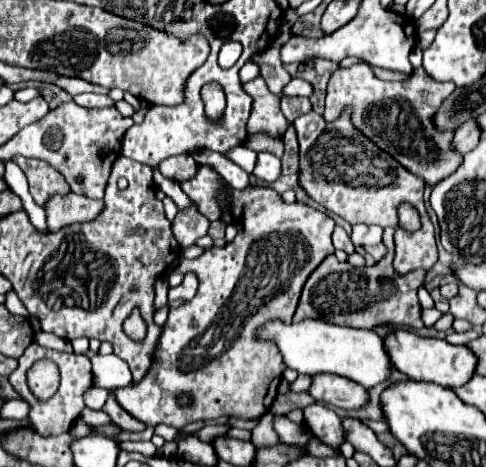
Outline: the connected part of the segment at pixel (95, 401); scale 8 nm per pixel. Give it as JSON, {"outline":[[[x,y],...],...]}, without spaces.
{"outline":[[[91,385],[91,387],[87,387],[87,391],[83,393],[83,401],[85,401],[85,405],[87,405],[89,409],[101,409],[101,407],[105,405],[105,401],[107,401],[107,395],[109,395],[107,389],[97,387],[97,385]]]}

